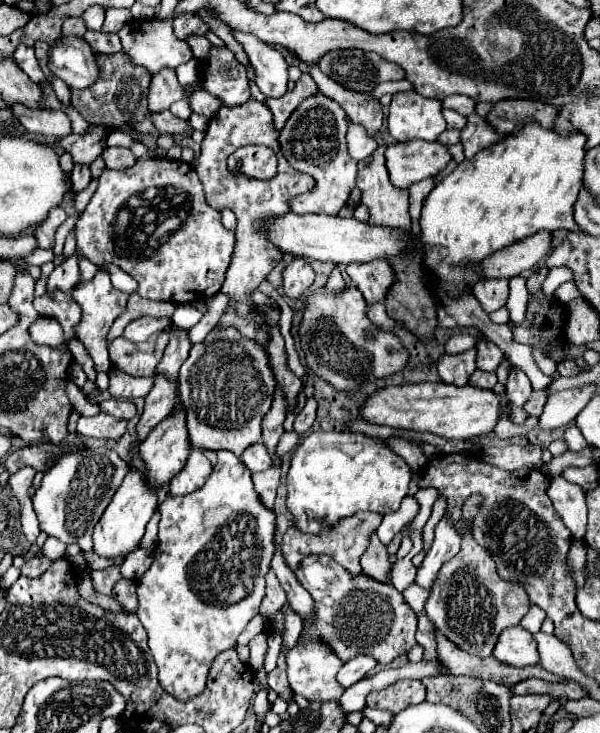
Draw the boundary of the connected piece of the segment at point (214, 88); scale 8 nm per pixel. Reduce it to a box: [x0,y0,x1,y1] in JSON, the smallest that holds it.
[202,45,250,107]

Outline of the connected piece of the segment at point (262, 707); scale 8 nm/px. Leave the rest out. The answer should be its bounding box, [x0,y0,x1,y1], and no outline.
[252,689,268,717]

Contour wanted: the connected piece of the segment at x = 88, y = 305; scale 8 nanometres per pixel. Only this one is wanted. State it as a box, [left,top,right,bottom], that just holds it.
[72,271,128,373]

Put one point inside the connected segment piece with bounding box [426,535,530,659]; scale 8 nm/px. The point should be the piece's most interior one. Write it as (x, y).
(470, 605)

